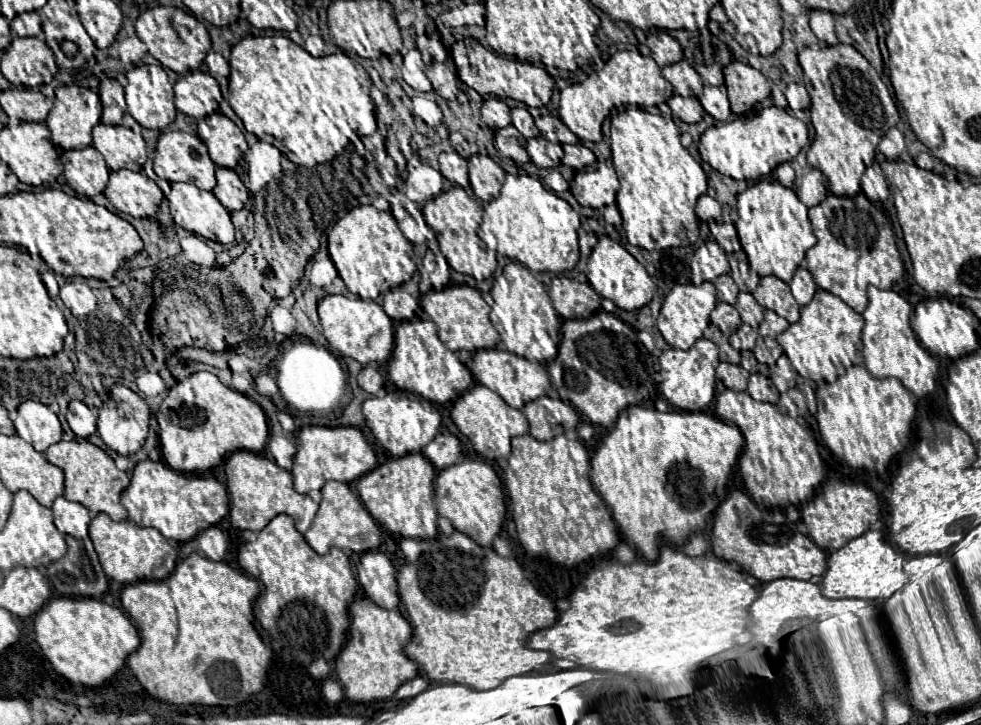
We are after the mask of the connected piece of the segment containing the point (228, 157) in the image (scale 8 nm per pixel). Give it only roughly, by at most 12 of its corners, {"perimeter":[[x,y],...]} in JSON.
{"perimeter":[[221,112],[197,121],[217,166],[235,168],[247,150],[243,132]]}

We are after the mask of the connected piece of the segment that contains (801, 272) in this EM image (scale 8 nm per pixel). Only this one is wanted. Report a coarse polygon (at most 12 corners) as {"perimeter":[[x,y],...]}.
{"perimeter":[[805,268],[795,270],[789,282],[799,306],[811,302],[817,292],[813,276]]}

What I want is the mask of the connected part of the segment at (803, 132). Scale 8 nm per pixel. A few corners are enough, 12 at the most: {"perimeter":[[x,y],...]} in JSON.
{"perimeter":[[769,106],[707,128],[703,162],[735,180],[769,176],[809,144]]}

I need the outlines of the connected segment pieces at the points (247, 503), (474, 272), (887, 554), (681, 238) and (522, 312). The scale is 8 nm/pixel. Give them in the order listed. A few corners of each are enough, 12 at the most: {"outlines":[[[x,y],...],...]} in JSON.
{"outlines":[[[247,450],[225,462],[231,526],[263,530],[277,514],[309,530],[319,506],[291,472]],[[461,186],[423,206],[453,270],[485,280],[495,252],[477,236],[483,208]],[[883,532],[829,554],[827,598],[887,600],[909,578]],[[611,118],[625,238],[645,250],[699,238],[707,176],[673,120]],[[511,262],[495,279],[490,319],[499,347],[553,360],[543,284]]]}

